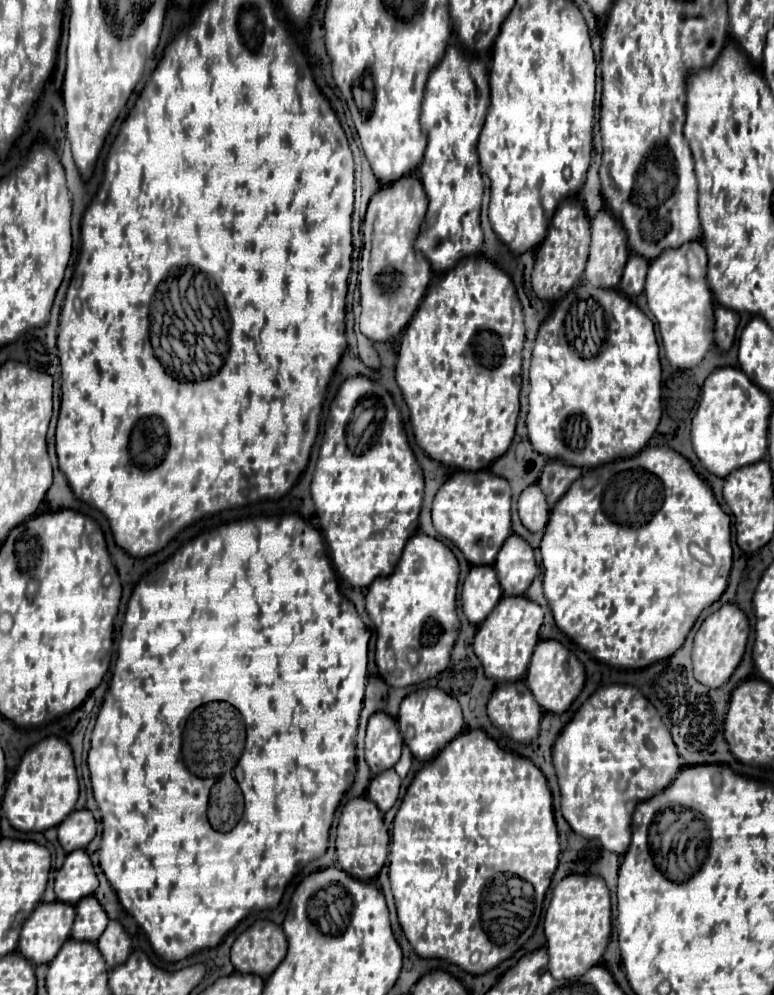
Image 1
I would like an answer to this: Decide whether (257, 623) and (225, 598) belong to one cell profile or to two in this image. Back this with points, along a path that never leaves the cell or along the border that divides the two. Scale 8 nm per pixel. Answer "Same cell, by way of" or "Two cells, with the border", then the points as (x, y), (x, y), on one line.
Same cell, by way of (241, 609)

